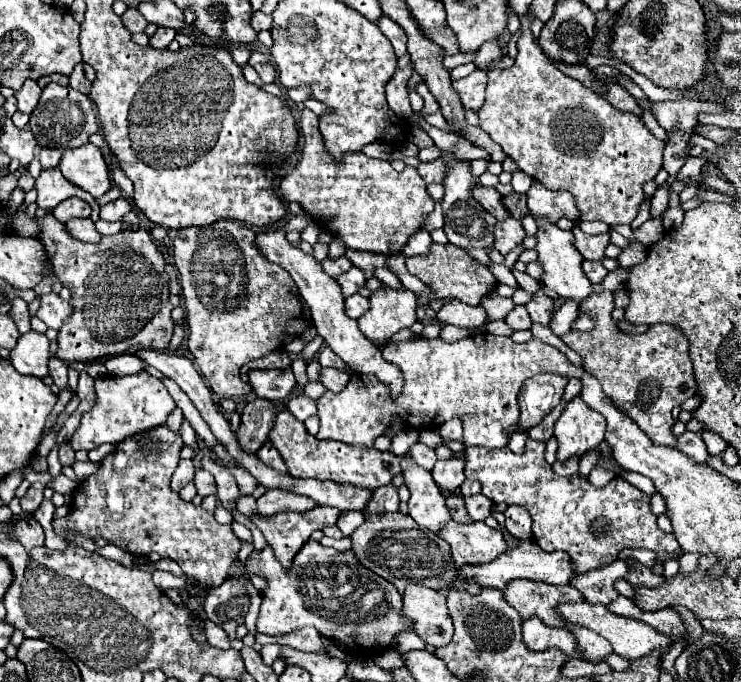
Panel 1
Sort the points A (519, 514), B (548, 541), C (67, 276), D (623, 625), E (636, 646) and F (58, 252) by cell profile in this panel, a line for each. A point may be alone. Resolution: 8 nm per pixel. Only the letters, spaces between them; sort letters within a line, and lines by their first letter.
A
B
C F
D E

